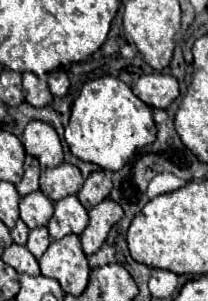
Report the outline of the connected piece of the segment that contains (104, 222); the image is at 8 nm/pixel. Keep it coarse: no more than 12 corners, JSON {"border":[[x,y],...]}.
{"border":[[112,199],[88,211],[90,223],[80,241],[86,255],[94,255],[108,231],[124,215]]}

